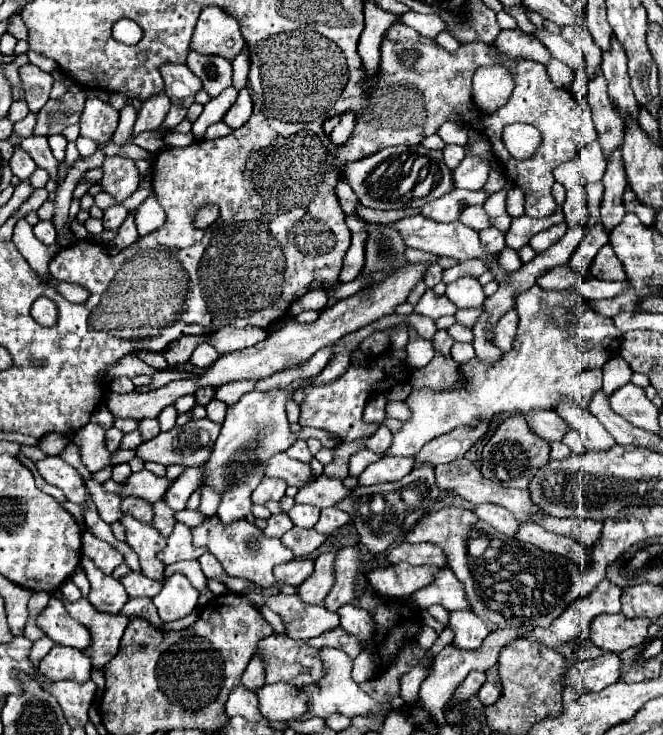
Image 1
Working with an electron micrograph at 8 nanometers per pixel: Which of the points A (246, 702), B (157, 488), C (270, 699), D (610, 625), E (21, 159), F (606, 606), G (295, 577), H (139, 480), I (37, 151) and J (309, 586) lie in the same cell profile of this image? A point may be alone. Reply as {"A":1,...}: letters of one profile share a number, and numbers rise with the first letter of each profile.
{"A":1,"B":2,"C":3,"D":4,"E":5,"F":6,"G":7,"H":2,"I":8,"J":9}

